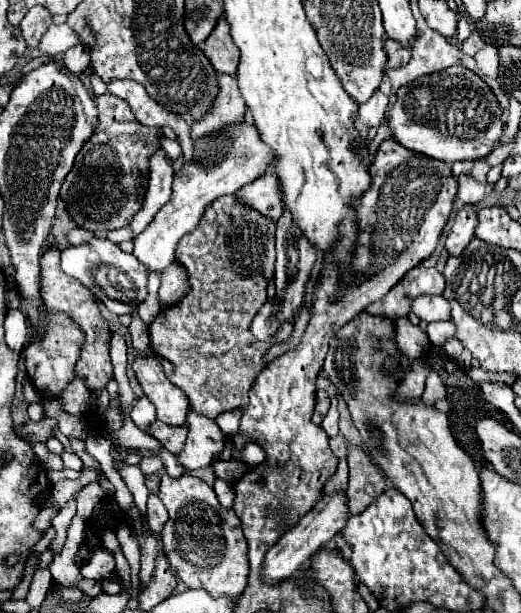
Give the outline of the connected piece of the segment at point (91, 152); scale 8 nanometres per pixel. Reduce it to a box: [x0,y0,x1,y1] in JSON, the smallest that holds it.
[60,94,162,236]

